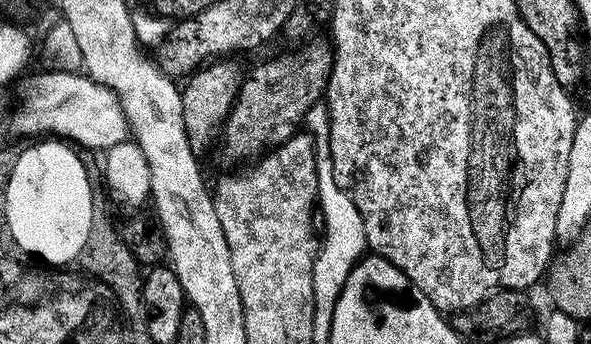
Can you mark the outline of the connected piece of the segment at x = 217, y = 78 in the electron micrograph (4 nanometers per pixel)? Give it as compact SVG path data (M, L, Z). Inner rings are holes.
M214 59L194 73L188 74L181 89L183 99L183 127L187 131L187 143L191 143L191 151L198 159L204 158L209 144L218 140L225 121L229 118L237 92L241 90L243 69L237 59ZM189 81L189 82L188 82Z

